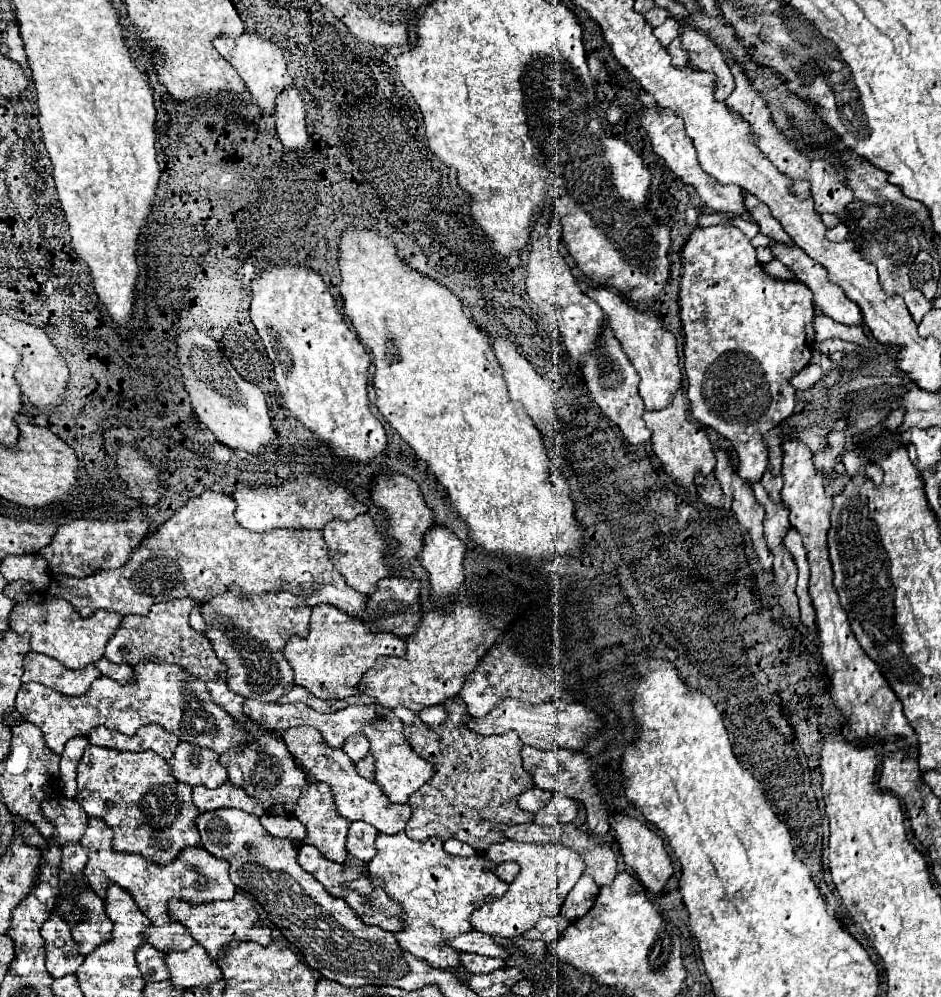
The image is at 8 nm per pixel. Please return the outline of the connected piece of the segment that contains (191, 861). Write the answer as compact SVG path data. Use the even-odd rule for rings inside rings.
M89 816L89 826L87 832L81 838L81 844L89 848L89 862L85 866L85 876L89 880L89 886L97 896L105 900L107 896L107 886L117 884L125 888L125 892L131 894L139 910L151 920L151 926L143 932L145 940L153 944L155 948L163 950L165 954L169 952L181 952L187 950L195 944L193 936L189 930L171 920L167 912L167 902L171 898L187 900L187 902L213 902L213 900L229 900L235 896L237 888L229 878L229 862L213 858L205 848L195 846L195 848L185 848L173 864L153 864L145 860L143 856L137 854L127 854L127 852L115 852L111 848L113 832L105 824L103 818L93 818Z

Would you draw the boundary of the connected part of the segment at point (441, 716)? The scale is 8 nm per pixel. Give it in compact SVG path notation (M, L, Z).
M437 704L437 706L429 706L429 708L425 708L421 714L419 714L421 718L423 718L423 722L425 724L429 724L429 726L439 726L443 720L445 720L445 710L443 710L443 706L441 704Z

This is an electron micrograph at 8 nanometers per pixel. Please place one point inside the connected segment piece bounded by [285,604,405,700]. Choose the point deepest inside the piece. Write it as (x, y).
(330, 661)

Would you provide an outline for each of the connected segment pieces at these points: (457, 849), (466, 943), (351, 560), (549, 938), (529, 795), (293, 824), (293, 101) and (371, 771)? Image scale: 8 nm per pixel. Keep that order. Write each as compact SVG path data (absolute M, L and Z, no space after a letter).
M453 838L451 840L445 840L443 846L445 846L445 852L449 852L453 856L473 856L475 854L475 850L469 844L463 844L463 842L453 840Z
M471 930L469 934L461 934L461 936L453 938L449 942L449 946L459 952L475 952L475 954L491 956L491 958L501 958L501 960L507 960L511 956L507 952L507 948L497 944L497 940L493 936L485 936L483 932L477 932L477 930Z
M361 514L349 522L345 520L331 520L325 528L325 542L331 548L331 552L335 554L335 564L337 570L345 576L347 584L351 588L355 588L361 594L373 594L377 592L377 582L381 578L393 576L393 568L385 564L385 550L387 550L387 542L383 538L383 534L379 532L375 520L369 514Z
M561 914L553 916L553 918L543 918L533 930L525 932L523 938L529 938L529 940L537 938L537 940L545 942L547 946L551 946L551 944L555 944L561 938L561 934L563 934L563 930L567 926L569 926L569 920L565 920Z
M531 788L531 790L527 790L527 792L523 792L521 796L519 796L519 806L523 808L523 810L527 810L527 812L537 812L537 810L541 810L547 802L549 802L549 798L553 796L553 792L549 792L549 790L539 790L539 788Z
M263 814L261 818L261 824L273 834L273 836L281 836L281 838L291 838L291 840L303 840L303 830L305 826L295 820L293 816L269 816L269 814Z
M295 86L285 88L275 100L277 134L287 150L301 150L307 146L305 130L305 108Z
M367 754L365 758L361 759L355 764L358 774L369 778L371 781L375 781L375 759L371 754Z

